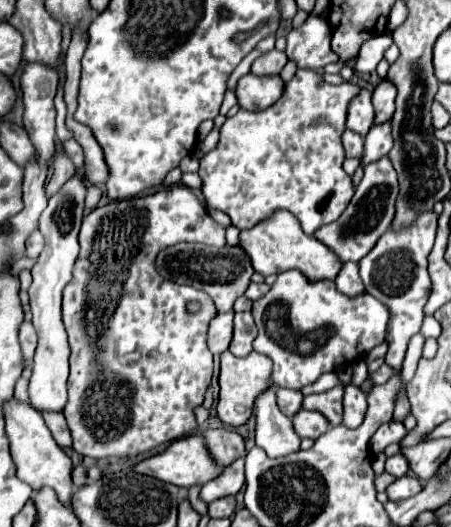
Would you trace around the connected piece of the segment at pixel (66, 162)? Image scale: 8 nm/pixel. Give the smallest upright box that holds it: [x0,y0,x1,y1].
[45,146,75,196]

